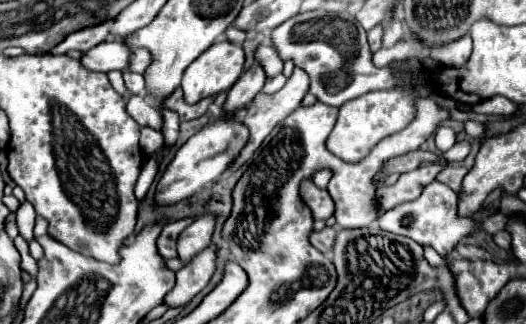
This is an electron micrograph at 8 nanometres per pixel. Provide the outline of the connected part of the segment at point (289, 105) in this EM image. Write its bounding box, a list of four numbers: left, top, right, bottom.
[232,68,310,170]

